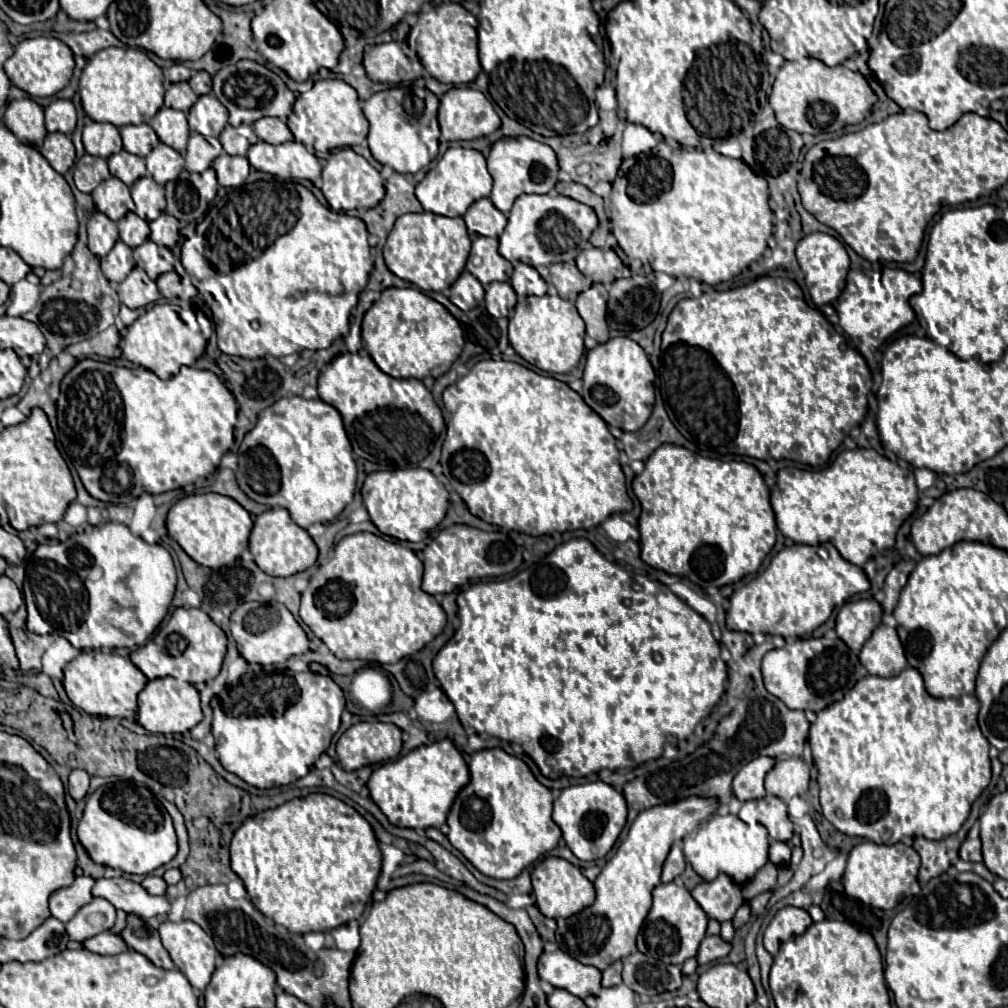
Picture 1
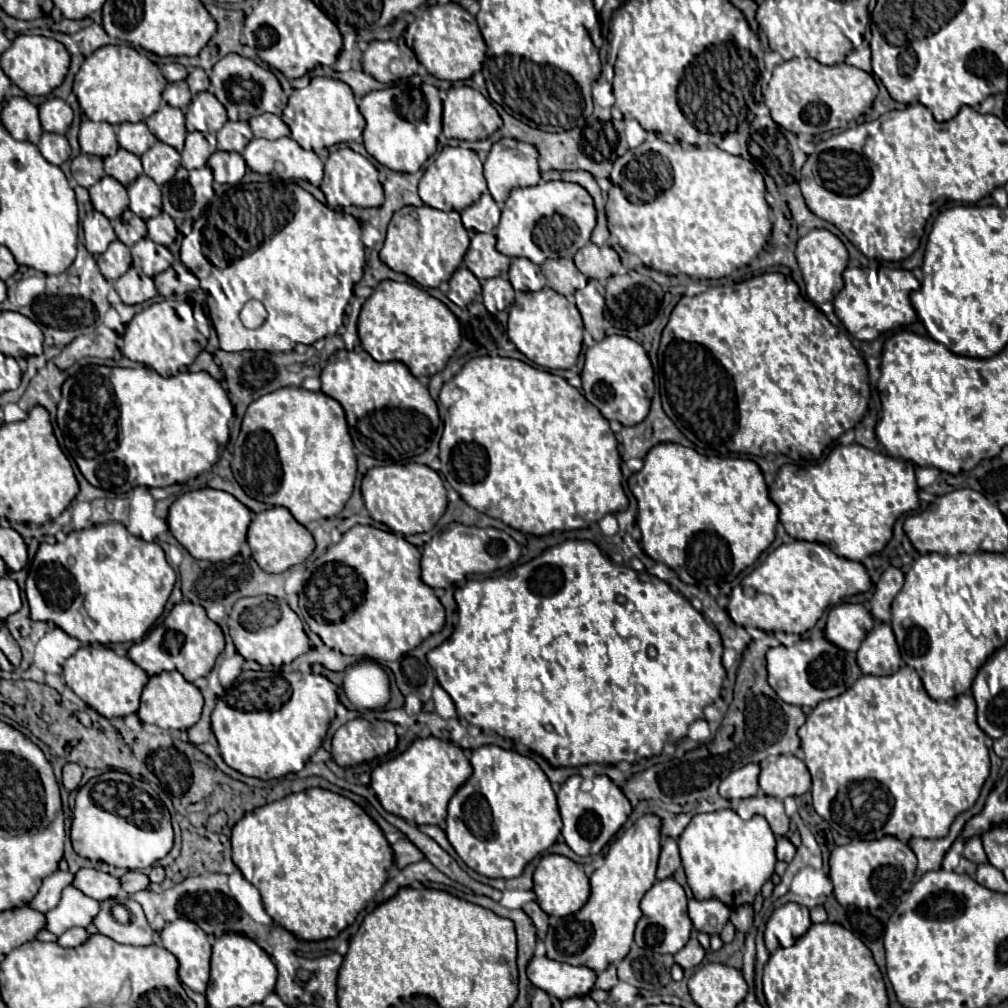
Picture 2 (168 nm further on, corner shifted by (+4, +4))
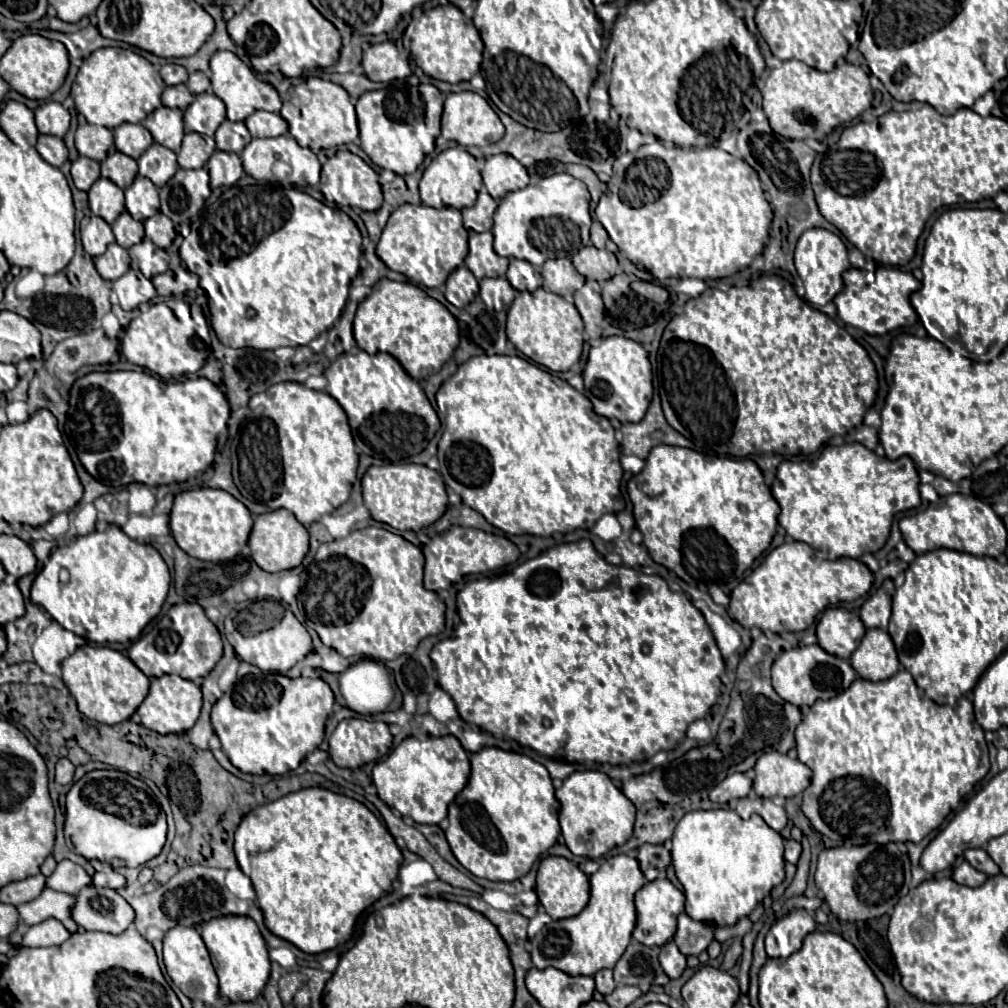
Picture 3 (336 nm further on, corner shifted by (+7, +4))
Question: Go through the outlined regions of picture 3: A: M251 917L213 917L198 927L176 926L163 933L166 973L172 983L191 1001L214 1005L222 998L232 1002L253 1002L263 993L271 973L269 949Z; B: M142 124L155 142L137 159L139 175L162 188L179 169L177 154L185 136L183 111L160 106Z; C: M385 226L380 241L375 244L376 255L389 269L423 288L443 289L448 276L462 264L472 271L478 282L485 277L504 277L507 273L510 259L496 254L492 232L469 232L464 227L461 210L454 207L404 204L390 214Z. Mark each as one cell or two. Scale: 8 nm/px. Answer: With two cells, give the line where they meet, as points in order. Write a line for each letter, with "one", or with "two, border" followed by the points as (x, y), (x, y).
A: two, border (198, 927), (197, 929), (207, 948), (211, 964), (218, 979), (219, 995), (221, 998)
B: two, border (154, 142), (163, 144), (177, 153)
C: two, border (469, 232), (468, 248), (465, 263)

